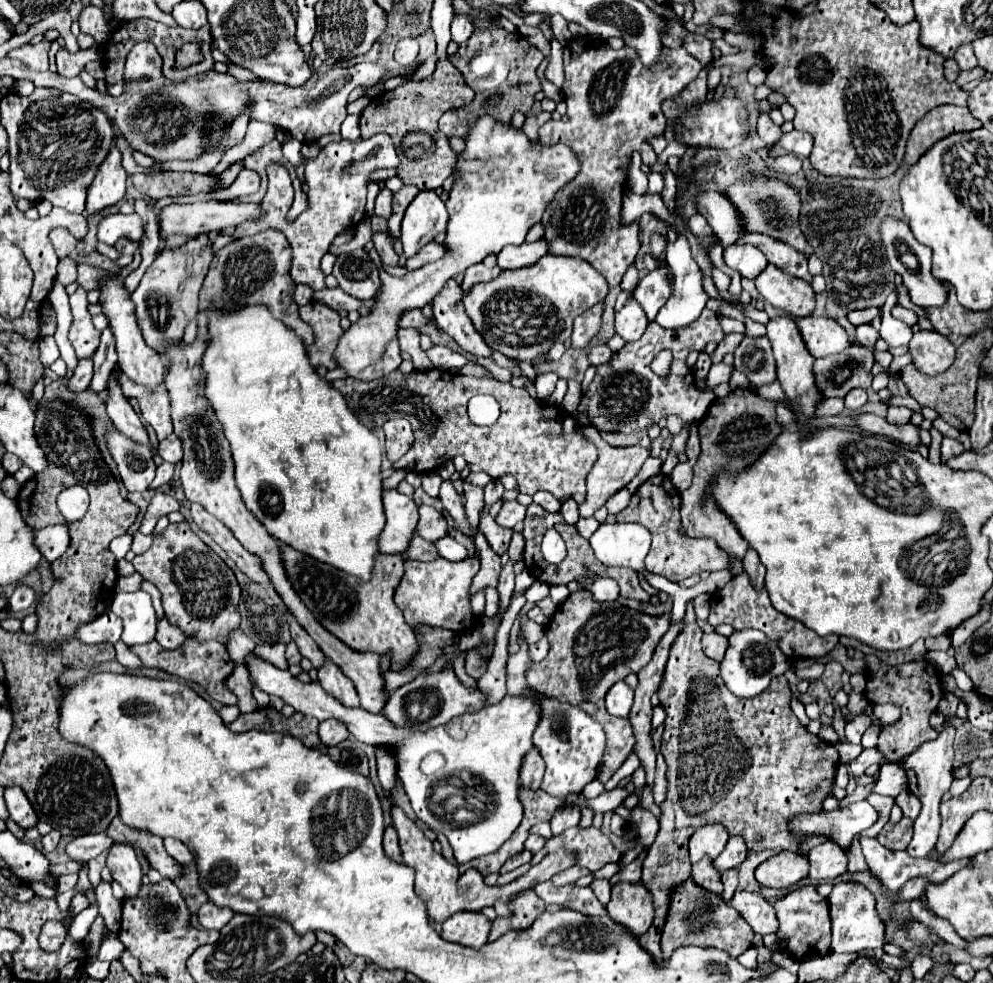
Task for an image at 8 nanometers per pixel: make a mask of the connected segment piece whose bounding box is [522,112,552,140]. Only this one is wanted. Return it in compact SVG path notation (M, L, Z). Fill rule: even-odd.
M538 112L538 114L532 114L532 116L528 116L528 118L526 118L526 122L524 122L522 130L526 130L528 138L536 140L536 136L538 136L538 128L540 128L544 122L548 122L550 118L552 118L552 114L550 114L550 112Z

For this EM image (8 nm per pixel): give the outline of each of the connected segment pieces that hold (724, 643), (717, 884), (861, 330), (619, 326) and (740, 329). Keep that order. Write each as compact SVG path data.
M708 632L708 634L702 636L702 650L710 658L722 662L726 648L728 648L728 638L724 638L724 636L716 634L716 632Z
M700 860L698 864L694 864L692 866L692 876L690 876L692 880L694 880L694 884L698 884L698 886L702 886L704 890L710 890L710 892L714 892L714 894L722 894L722 882L720 882L720 872L712 866L712 862L710 860Z
M862 324L862 326L856 328L856 338L862 346L874 346L876 338L878 338L878 332L870 324Z
M630 296L624 304L624 308L620 312L616 312L616 332L626 340L626 342L634 342L638 340L644 330L648 328L650 320L646 318L646 312L642 310L640 302Z
M717 314L718 322L720 322L720 326L725 334L728 333L741 333L745 335L745 325L743 322L724 317L721 314Z

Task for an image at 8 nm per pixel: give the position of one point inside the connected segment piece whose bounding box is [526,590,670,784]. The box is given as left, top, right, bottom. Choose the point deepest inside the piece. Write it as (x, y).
(592, 645)

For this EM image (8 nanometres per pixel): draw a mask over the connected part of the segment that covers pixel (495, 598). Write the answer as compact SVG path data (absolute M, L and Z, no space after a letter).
M486 588L486 610L484 614L488 618L498 618L496 614L500 612L500 596L498 596L498 590L496 588Z

